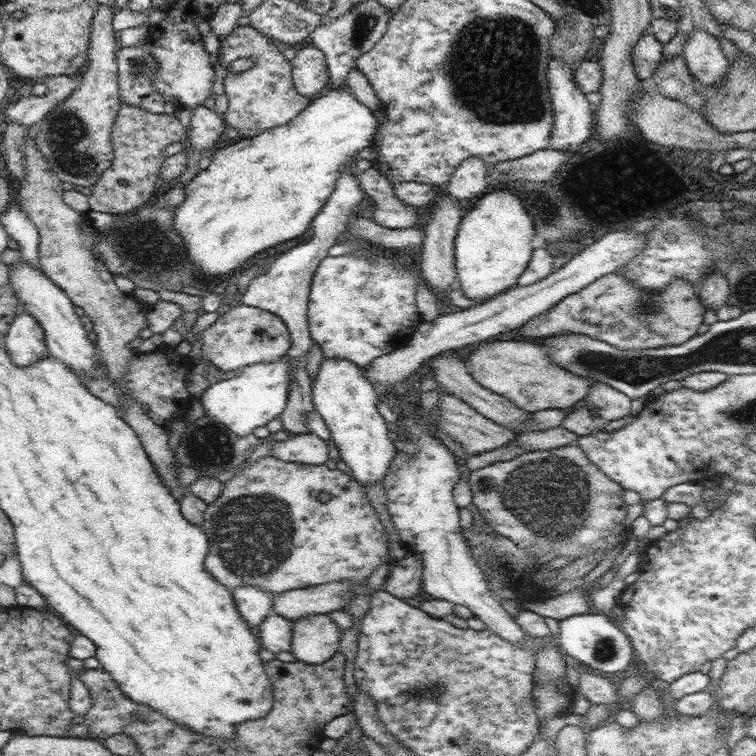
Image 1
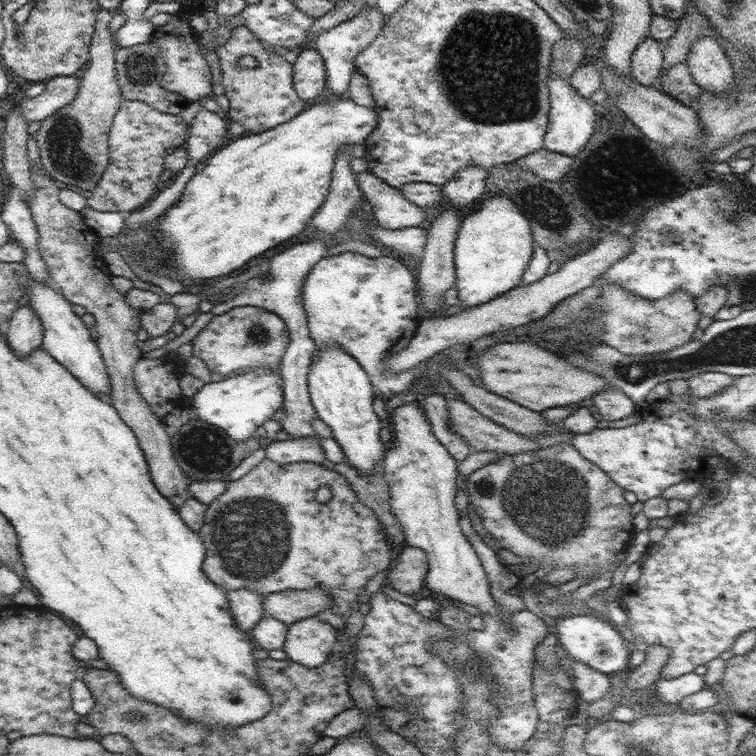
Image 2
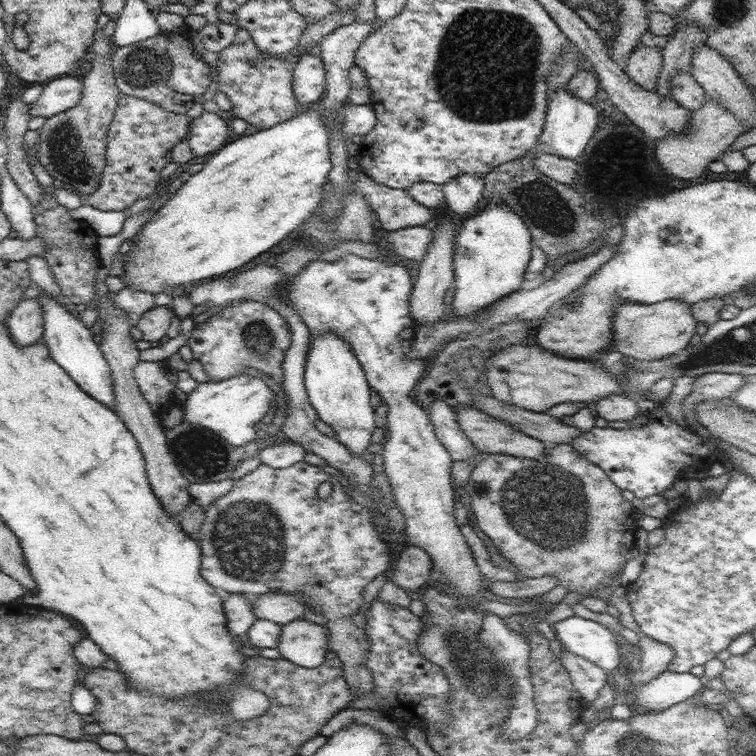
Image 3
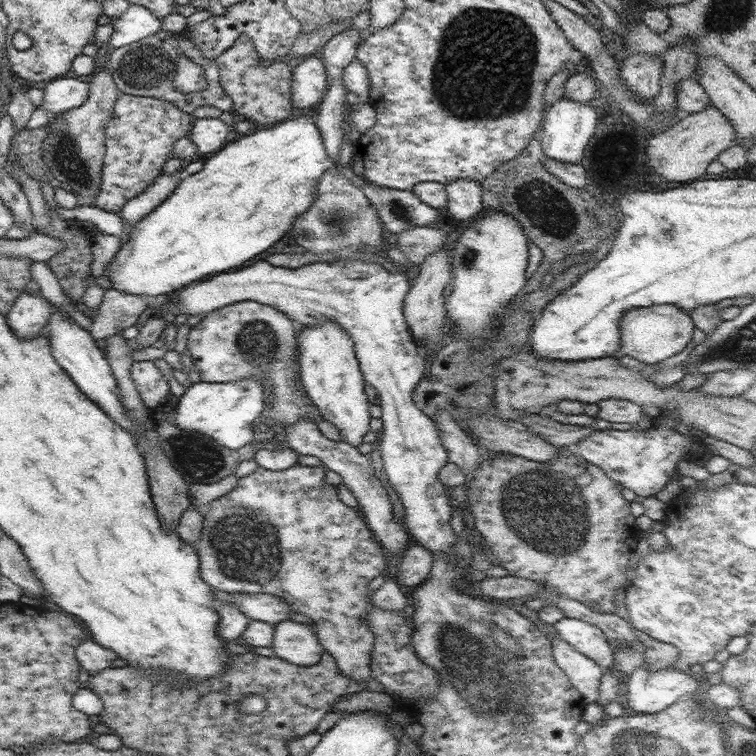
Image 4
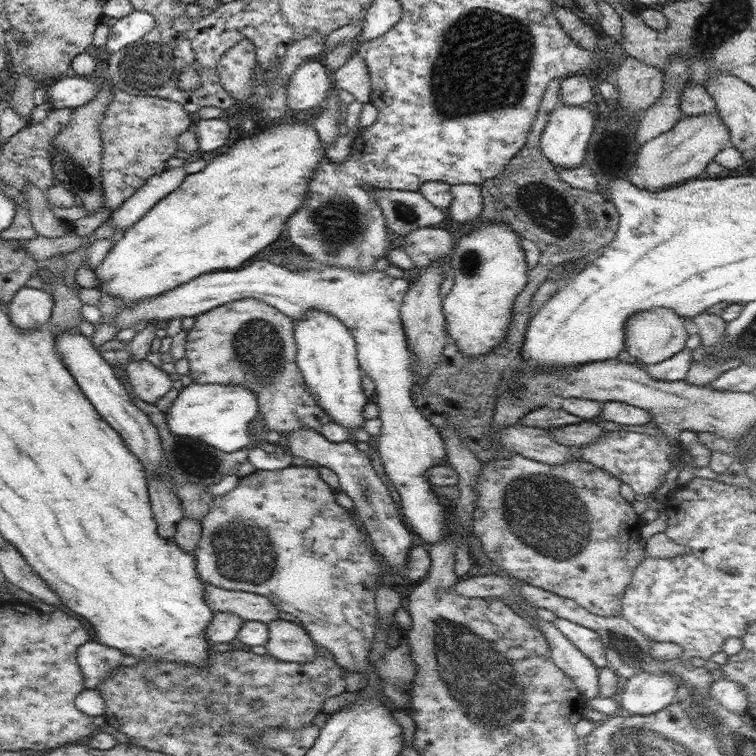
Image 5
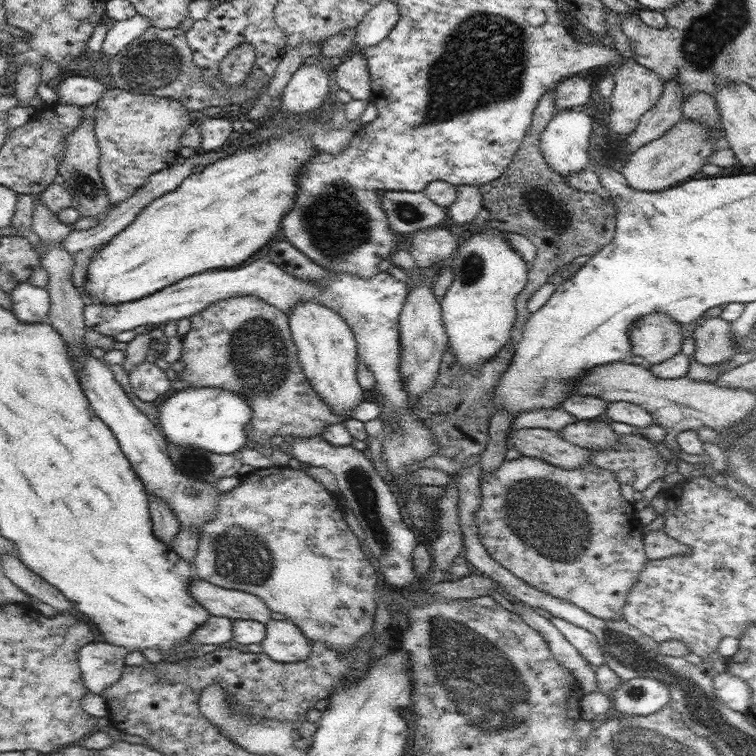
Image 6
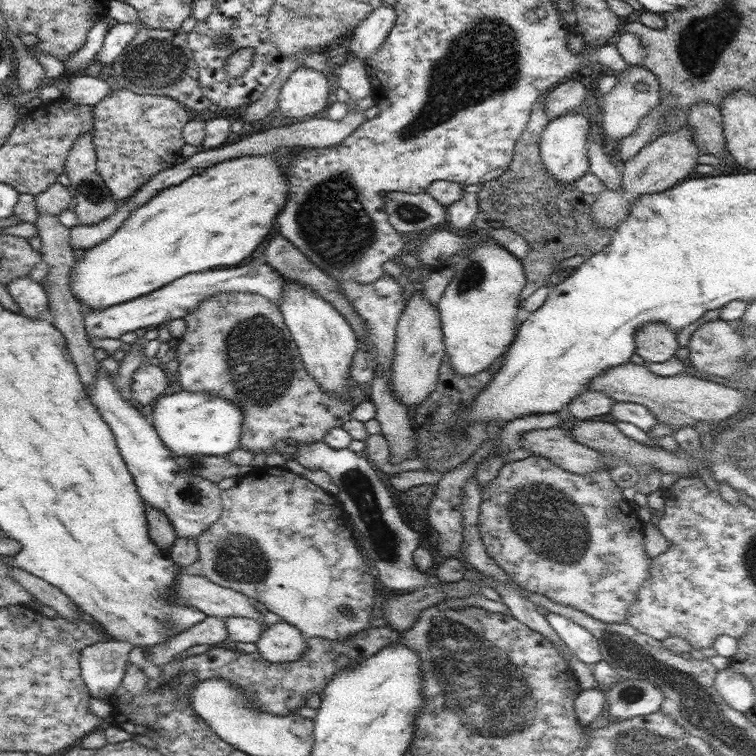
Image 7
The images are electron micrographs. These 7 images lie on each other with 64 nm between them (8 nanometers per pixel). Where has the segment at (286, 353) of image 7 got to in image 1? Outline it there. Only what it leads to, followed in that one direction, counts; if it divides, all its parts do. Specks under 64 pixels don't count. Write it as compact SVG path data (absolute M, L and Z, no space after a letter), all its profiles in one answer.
M246 304L230 308L200 335L204 350L202 356L227 375L252 364L276 362L285 356L291 345L288 327L278 315Z

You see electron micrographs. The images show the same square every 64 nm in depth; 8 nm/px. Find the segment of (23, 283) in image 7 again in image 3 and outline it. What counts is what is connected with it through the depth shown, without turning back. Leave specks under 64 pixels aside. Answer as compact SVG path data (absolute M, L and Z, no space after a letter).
M37 296L20 299L6 325L14 343L18 347L27 347L43 338L43 322L44 311Z

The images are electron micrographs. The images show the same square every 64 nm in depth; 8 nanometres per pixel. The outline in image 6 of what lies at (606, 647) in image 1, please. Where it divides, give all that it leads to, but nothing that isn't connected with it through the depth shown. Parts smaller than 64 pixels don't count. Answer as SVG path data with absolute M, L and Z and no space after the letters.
M552 616L550 620L562 636L566 638L566 641L572 644L582 654L582 658L593 668L605 663L606 654L600 649L596 636L563 618Z

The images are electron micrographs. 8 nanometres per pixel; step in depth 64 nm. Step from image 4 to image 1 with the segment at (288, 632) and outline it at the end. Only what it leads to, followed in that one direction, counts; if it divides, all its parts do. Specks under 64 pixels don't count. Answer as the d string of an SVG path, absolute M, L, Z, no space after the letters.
M328 614L293 621L291 653L297 661L322 664L339 648L341 630Z

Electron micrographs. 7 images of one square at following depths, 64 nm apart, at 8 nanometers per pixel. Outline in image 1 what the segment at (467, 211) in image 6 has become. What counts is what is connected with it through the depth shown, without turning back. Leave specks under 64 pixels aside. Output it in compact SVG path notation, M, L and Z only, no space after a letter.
M469 157L452 174L452 178L446 183L446 191L460 200L461 204L471 204L489 190L489 172L481 159Z

